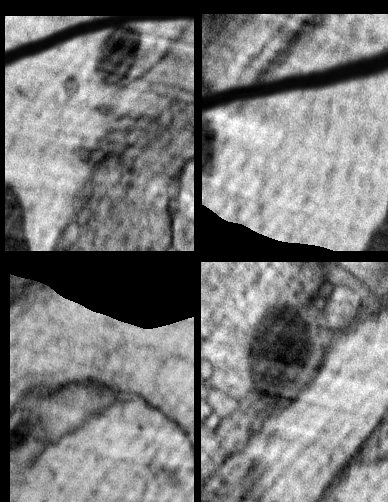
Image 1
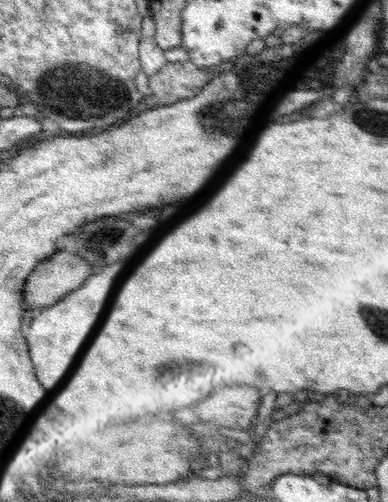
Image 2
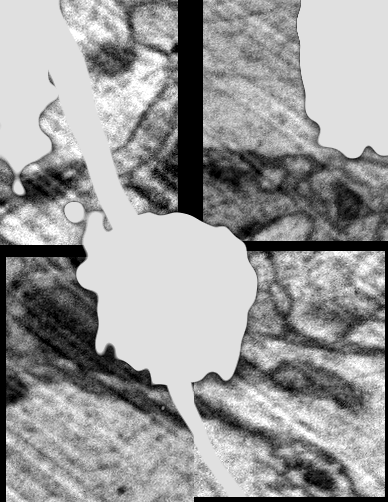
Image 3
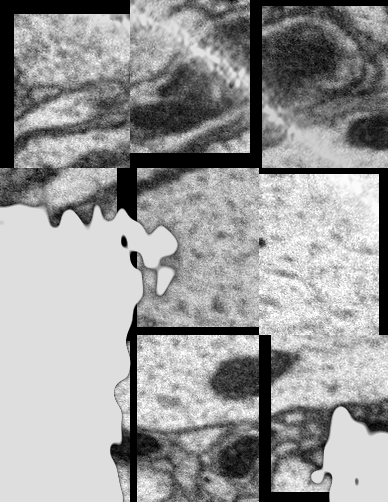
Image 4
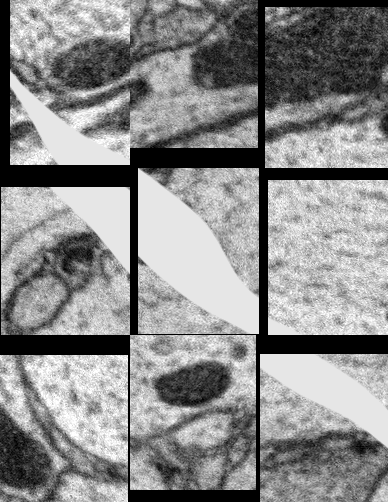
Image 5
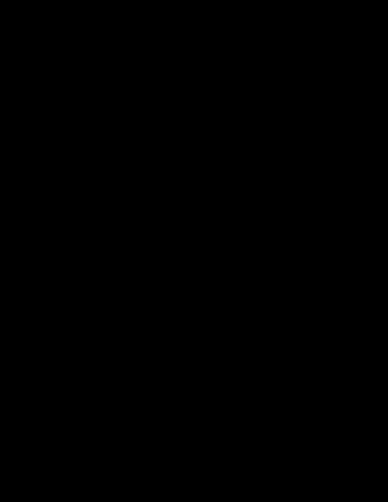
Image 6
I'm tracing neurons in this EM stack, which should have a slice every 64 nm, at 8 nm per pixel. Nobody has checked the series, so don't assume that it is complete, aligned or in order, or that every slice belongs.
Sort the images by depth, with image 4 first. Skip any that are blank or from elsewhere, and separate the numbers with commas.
4, 3, 5, 2, 1

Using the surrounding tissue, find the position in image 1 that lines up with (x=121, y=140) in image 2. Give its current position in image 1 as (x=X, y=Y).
(x=308, y=402)

